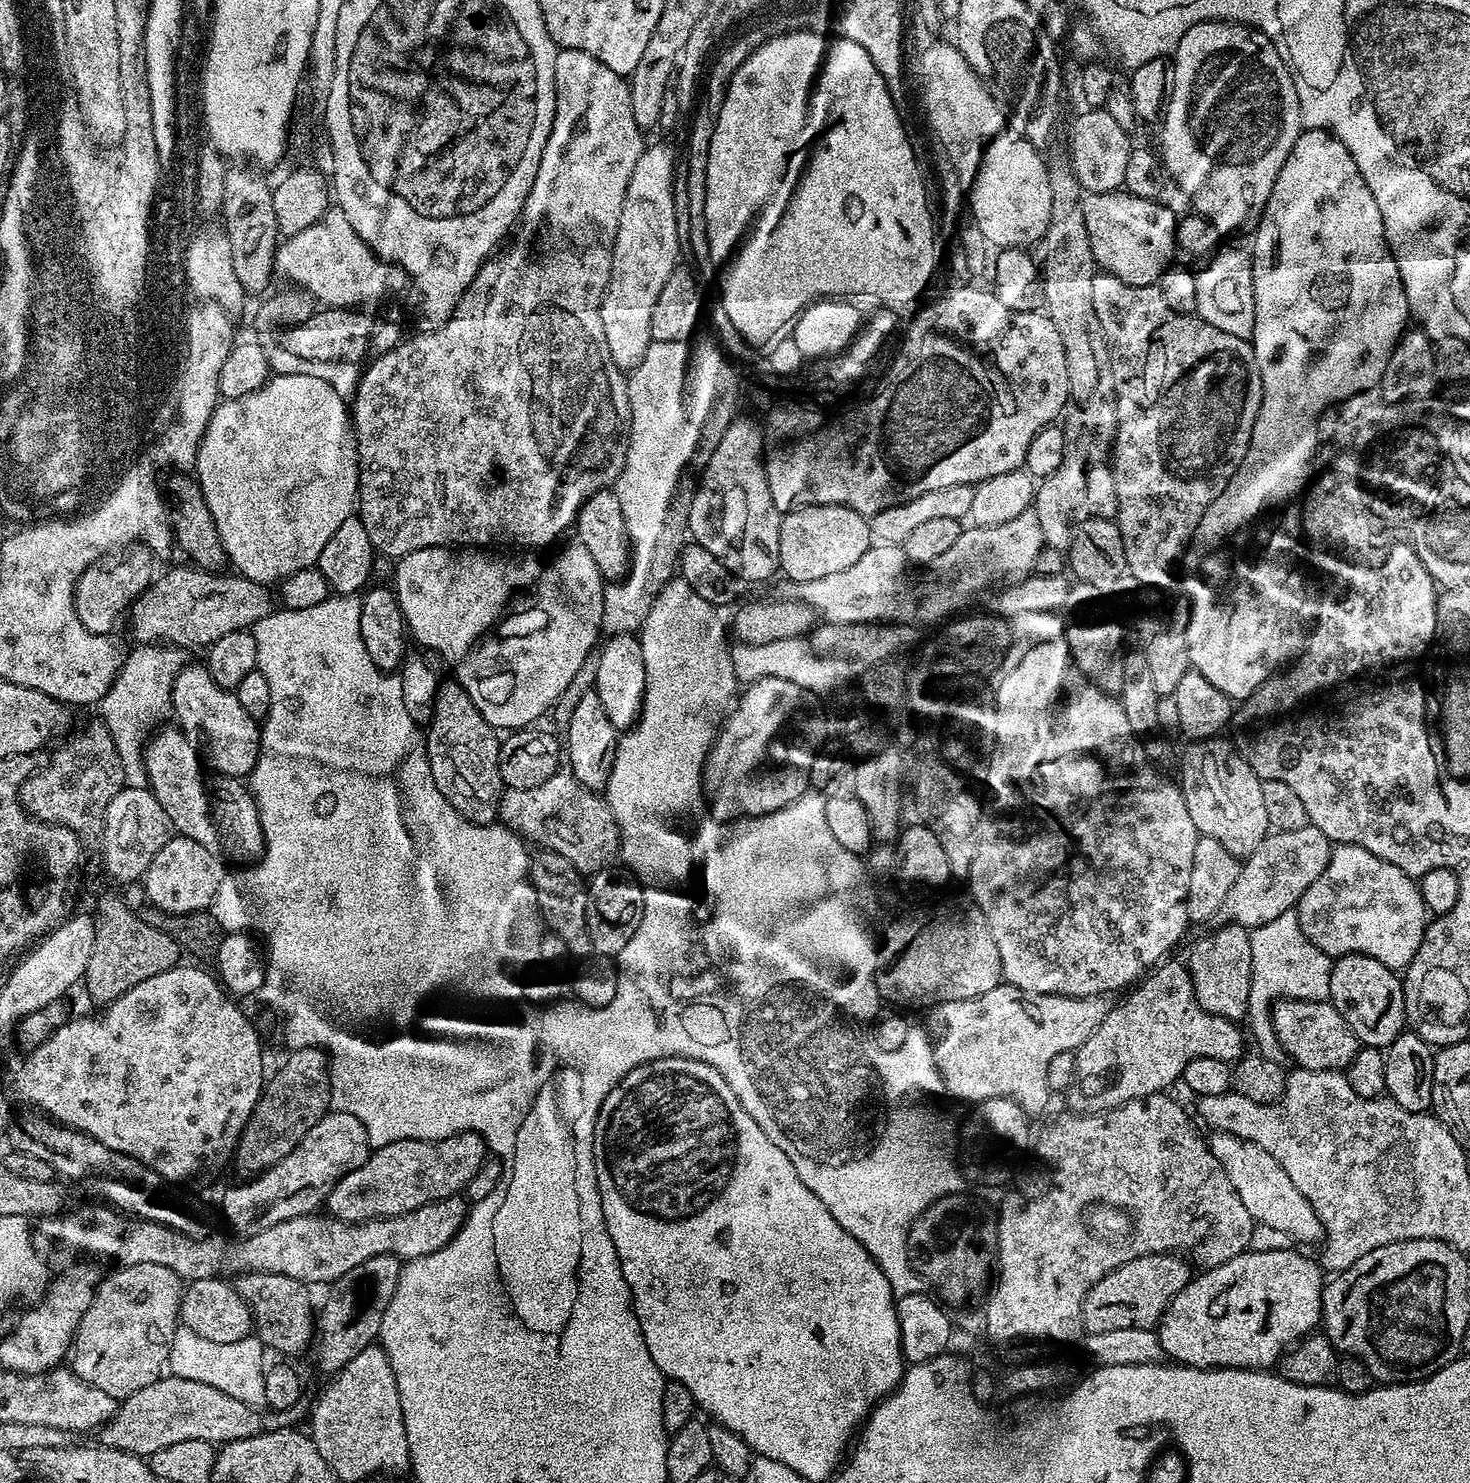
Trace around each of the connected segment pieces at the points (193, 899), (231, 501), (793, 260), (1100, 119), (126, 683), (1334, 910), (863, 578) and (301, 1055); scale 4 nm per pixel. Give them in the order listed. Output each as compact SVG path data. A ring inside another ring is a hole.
M173 835L171 840L154 854L154 862L144 872L142 885L148 895L147 903L160 912L186 914L211 909L214 894L218 894L218 882L222 882L226 864L221 857L206 850L189 837Z
M310 374L273 375L260 388L217 404L198 446L194 479L218 526L228 564L259 584L275 585L285 576L317 563L334 530L354 515L360 491L360 459L345 397Z
M816 30L786 31L765 41L760 48L756 48L746 58L746 62L742 62L742 66L738 66L738 70L730 78L722 102L722 110L718 110L718 118L714 126L714 138L710 138L712 153L708 156L706 162L706 234L708 235L712 262L718 269L718 276L720 272L718 303L726 310L726 318L730 318L730 322L734 322L734 330L738 330L738 334L742 334L744 341L756 350L760 350L760 348L767 349L785 331L783 328L786 327L787 329L795 324L800 313L813 301L820 301L825 298L880 296L880 300L884 304L908 304L911 300L916 300L923 294L924 287L931 282L932 275L936 272L936 228L932 225L932 208L928 205L928 188L924 185L924 176L920 173L920 164L916 161L916 152L912 149L912 140L908 137L907 130L904 129L904 120L900 117L901 109L894 102L894 98L890 94L878 66L874 66L870 54L866 54L866 50L862 50L862 46L858 46L857 42L853 40L835 39L828 41L826 37L819 36ZM868 184L880 184L880 188L884 188L884 184L892 184L892 196L884 196L884 192L880 192L880 196L872 196L872 192L860 192L860 188L868 188Z
M1103 107L1082 111L1080 117L1068 128L1068 148L1066 154L1074 166L1081 189L1085 193L1115 192L1123 189L1126 178L1126 166L1130 163L1130 154L1134 147L1129 129L1118 126L1115 118Z
M160 642L140 644L132 653L129 651L125 655L120 673L98 705L98 711L104 715L101 716L102 723L110 730L114 746L122 758L139 757L142 745L153 727L151 724L163 718L164 708L166 712L166 682L171 682L180 673L180 655L182 652L179 647L165 646Z
M1337 843L1333 847L1332 858L1326 870L1322 870L1322 874L1314 878L1310 890L1302 894L1300 903L1294 909L1305 932L1326 955L1335 958L1357 952L1370 958L1378 958L1378 962L1393 970L1407 969L1424 940L1424 931L1430 923L1430 913L1420 893L1419 883L1415 879L1411 880L1398 865L1399 863L1391 860L1384 860L1372 852L1372 849L1361 844Z
M1029 510L1018 514L1016 518L1010 518L1008 522L1002 522L1000 526L968 526L963 529L958 538L958 542L954 542L954 546L950 546L948 550L935 561L927 569L925 576L915 576L913 569L908 563L908 559L904 557L904 549L898 544L881 544L873 543L871 548L866 550L866 554L862 554L862 558L858 558L858 562L854 562L854 566L846 566L846 570L837 570L834 574L826 574L822 578L814 578L807 580L801 584L792 584L790 590L791 599L806 602L814 611L821 621L830 623L866 623L868 621L905 621L919 622L918 620L940 620L943 616L951 617L953 614L959 613L967 600L972 600L975 596L983 597L985 594L991 593L997 586L1007 585L1009 582L1023 580L1023 578L1034 569L1034 558L1038 558L1038 550L1042 550L1045 546L1042 538L1042 526L1038 526L1038 514L1034 510Z
M293 1048L287 1053L284 1065L276 1073L267 1077L264 1091L260 1094L259 1102L254 1106L252 1117L246 1122L244 1132L236 1143L234 1153L234 1168L245 1172L245 1177L251 1178L259 1173L265 1172L270 1166L274 1166L302 1142L302 1138L314 1126L327 1116L332 1108L332 1079L328 1069L328 1054L323 1048Z

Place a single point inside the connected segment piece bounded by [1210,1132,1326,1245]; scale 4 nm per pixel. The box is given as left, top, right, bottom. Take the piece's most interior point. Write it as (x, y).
(1265, 1189)

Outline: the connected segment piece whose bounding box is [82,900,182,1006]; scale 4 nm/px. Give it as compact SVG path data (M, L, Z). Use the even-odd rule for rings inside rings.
M104 900L100 912L96 920L94 954L90 954L90 966L86 966L82 981L96 1006L112 1003L126 990L138 986L138 982L154 978L154 974L162 974L181 963L182 949L176 940L147 924L139 911L131 912L120 900Z

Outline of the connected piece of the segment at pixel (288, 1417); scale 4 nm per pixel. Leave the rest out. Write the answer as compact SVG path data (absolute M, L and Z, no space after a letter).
M165 1374L150 1382L150 1386L142 1386L138 1394L119 1401L115 1415L99 1429L99 1443L105 1448L133 1452L141 1458L150 1458L158 1450L166 1450L166 1446L175 1446L177 1442L201 1440L223 1446L263 1432L277 1432L280 1428L299 1425L299 1420L309 1415L310 1408L306 1405L301 1402L286 1410L265 1410L240 1402L222 1390L214 1390L214 1386L206 1386L206 1382L190 1382L190 1378Z

